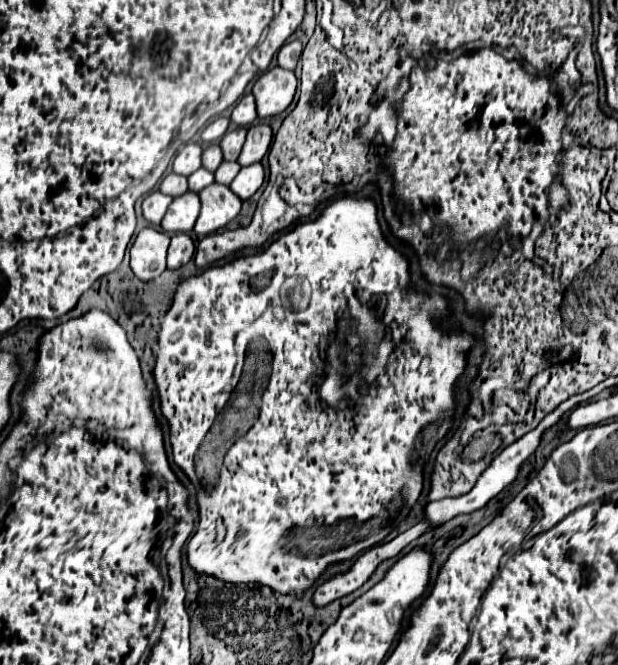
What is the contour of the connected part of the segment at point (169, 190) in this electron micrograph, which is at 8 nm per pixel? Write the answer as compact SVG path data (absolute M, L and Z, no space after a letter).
M168 173L164 177L164 181L160 183L160 191L172 197L178 197L182 193L188 191L188 179L184 175L176 175L176 173Z

